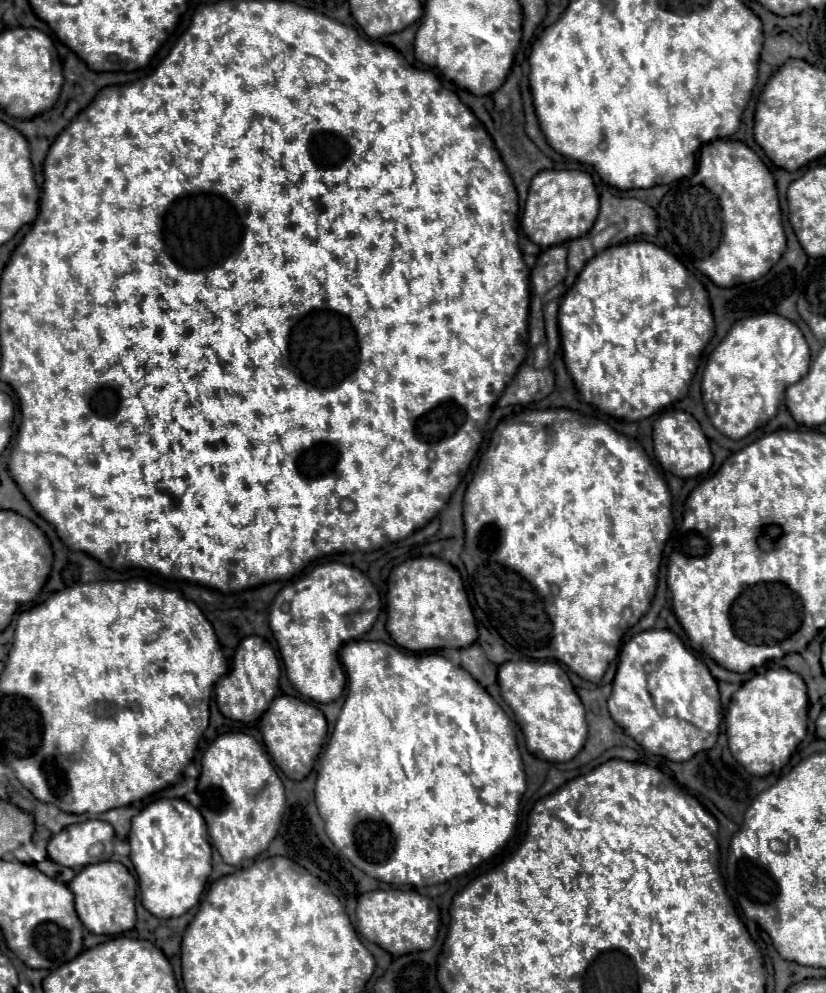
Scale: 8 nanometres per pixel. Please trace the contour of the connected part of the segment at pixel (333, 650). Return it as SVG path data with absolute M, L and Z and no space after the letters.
M340 562L318 564L312 572L296 578L292 584L282 588L272 602L270 610L270 628L278 642L280 658L292 686L306 698L314 702L334 702L342 696L346 674L338 660L338 648L344 642L356 640L364 636L376 622L380 614L380 594L370 582L366 574L362 574L354 566L346 566Z

